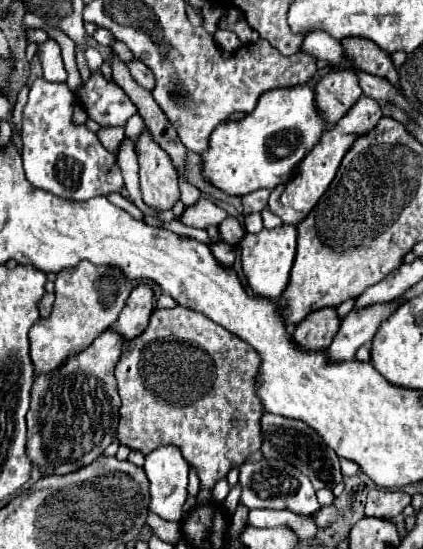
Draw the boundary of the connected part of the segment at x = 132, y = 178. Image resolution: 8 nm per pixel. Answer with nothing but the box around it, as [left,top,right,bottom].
[118,139,148,213]

